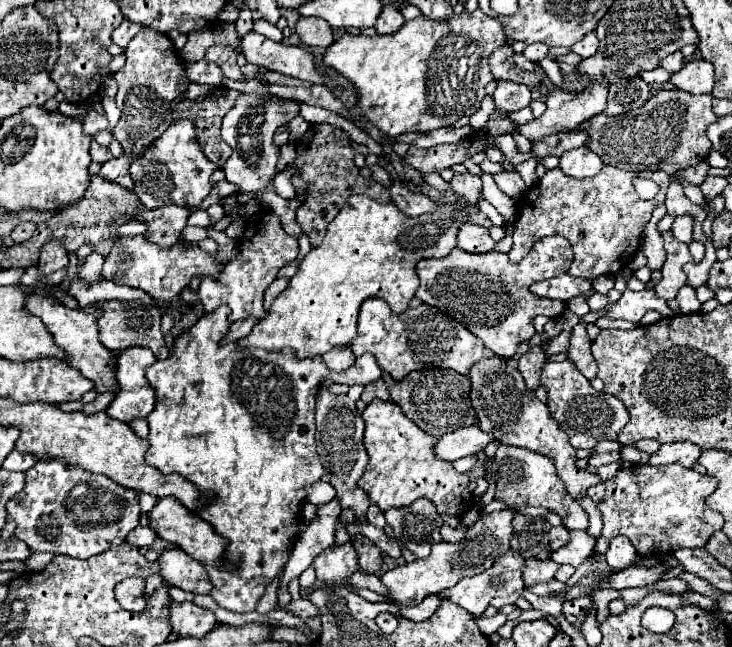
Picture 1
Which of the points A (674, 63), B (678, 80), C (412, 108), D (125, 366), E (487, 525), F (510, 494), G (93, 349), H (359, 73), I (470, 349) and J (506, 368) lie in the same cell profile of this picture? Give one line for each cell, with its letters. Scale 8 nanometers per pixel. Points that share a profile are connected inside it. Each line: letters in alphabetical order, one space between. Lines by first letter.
A
B
C H
D
E
F
G
I
J

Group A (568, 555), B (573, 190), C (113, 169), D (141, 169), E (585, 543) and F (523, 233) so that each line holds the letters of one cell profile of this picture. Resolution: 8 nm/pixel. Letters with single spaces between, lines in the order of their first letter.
A E
B F
C
D

